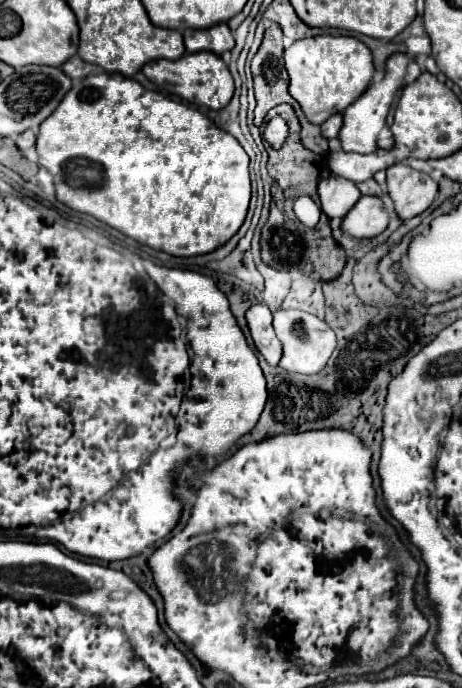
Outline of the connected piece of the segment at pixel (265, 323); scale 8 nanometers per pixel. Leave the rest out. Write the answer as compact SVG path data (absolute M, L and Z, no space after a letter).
M266 304L252 306L246 312L246 320L248 320L248 328L250 328L256 350L266 358L270 366L278 366L280 356L282 356L282 346L272 328L270 308L266 308Z

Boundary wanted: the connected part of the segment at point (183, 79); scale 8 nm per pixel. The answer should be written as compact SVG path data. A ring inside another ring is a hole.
M196 52L196 54L184 54L178 60L154 60L142 68L148 80L158 84L164 92L176 94L192 104L206 106L210 110L222 110L228 106L234 94L234 80L220 56L214 56L214 52Z

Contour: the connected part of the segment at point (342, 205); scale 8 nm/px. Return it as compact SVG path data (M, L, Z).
M346 178L322 180L322 184L318 184L318 194L322 210L328 214L328 218L344 218L362 196L356 184Z

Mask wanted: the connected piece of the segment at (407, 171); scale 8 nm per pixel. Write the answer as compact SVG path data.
M404 162L392 164L388 170L388 194L394 200L396 214L402 220L424 212L438 194L438 184L424 172L412 170Z

